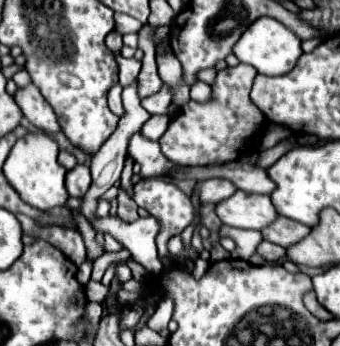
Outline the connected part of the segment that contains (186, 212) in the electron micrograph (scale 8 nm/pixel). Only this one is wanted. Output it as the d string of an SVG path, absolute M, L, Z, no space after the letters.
M164 177L142 179L134 185L133 191L137 205L145 208L161 223L160 232L156 235L156 245L160 257L164 257L168 253L168 239L182 233L192 223L194 205L186 193L182 193L172 181Z

